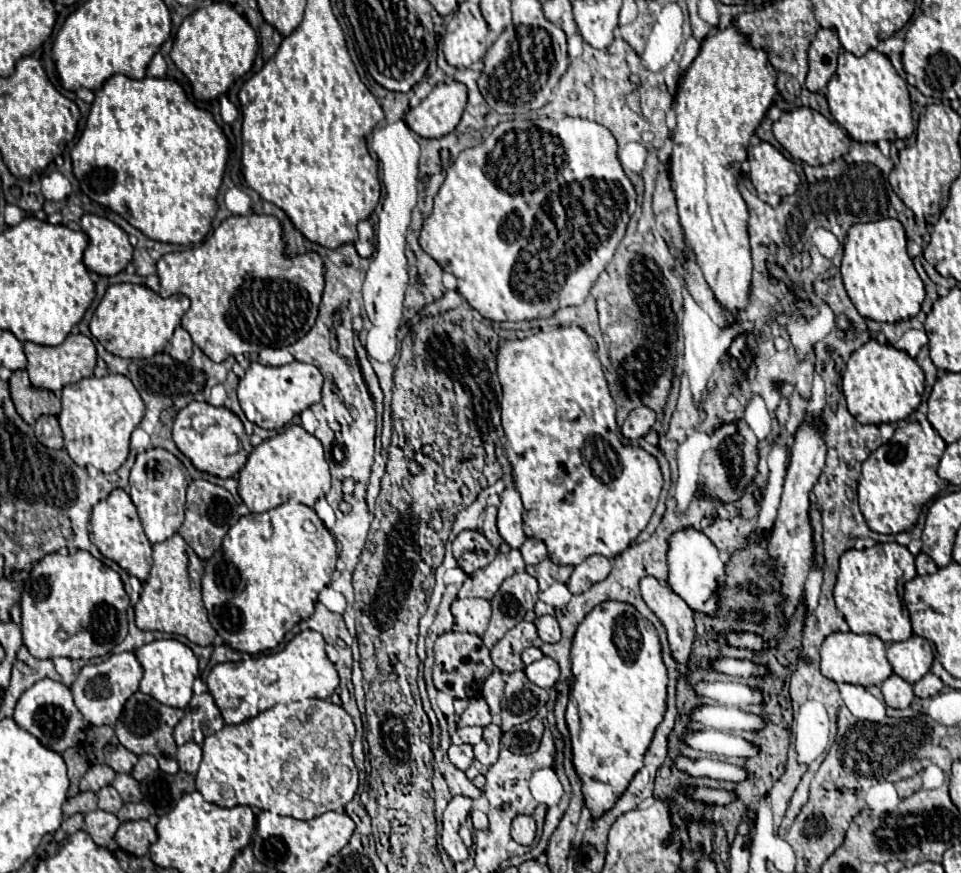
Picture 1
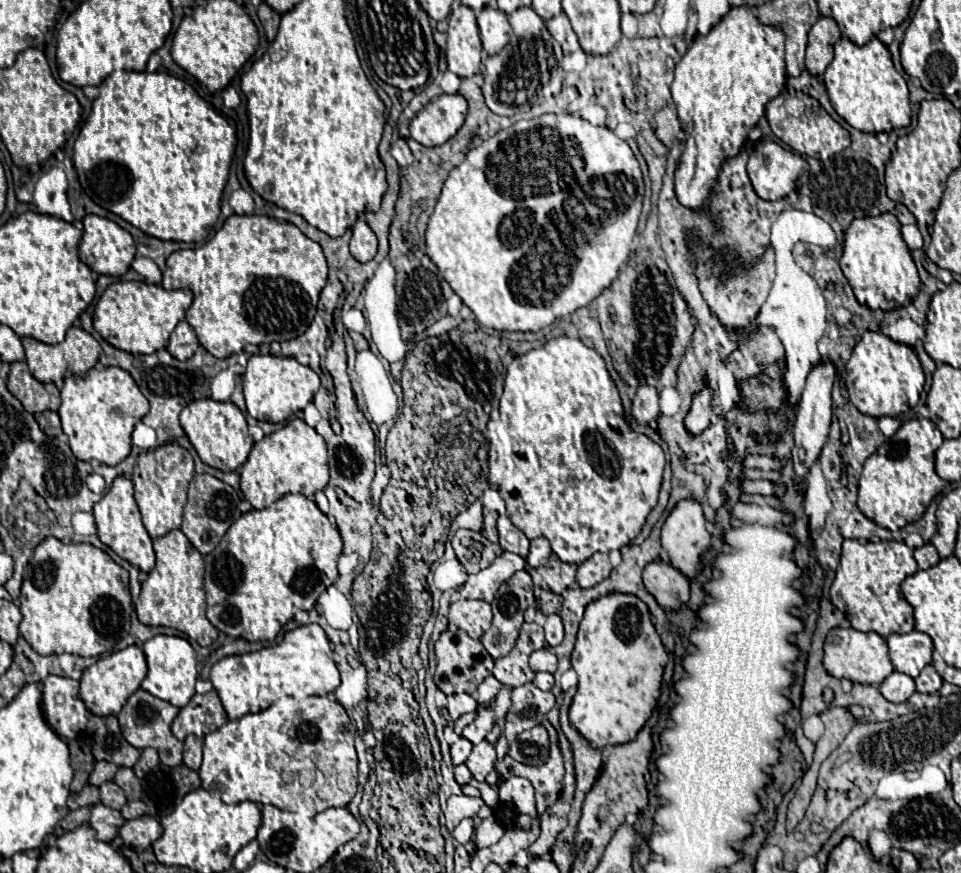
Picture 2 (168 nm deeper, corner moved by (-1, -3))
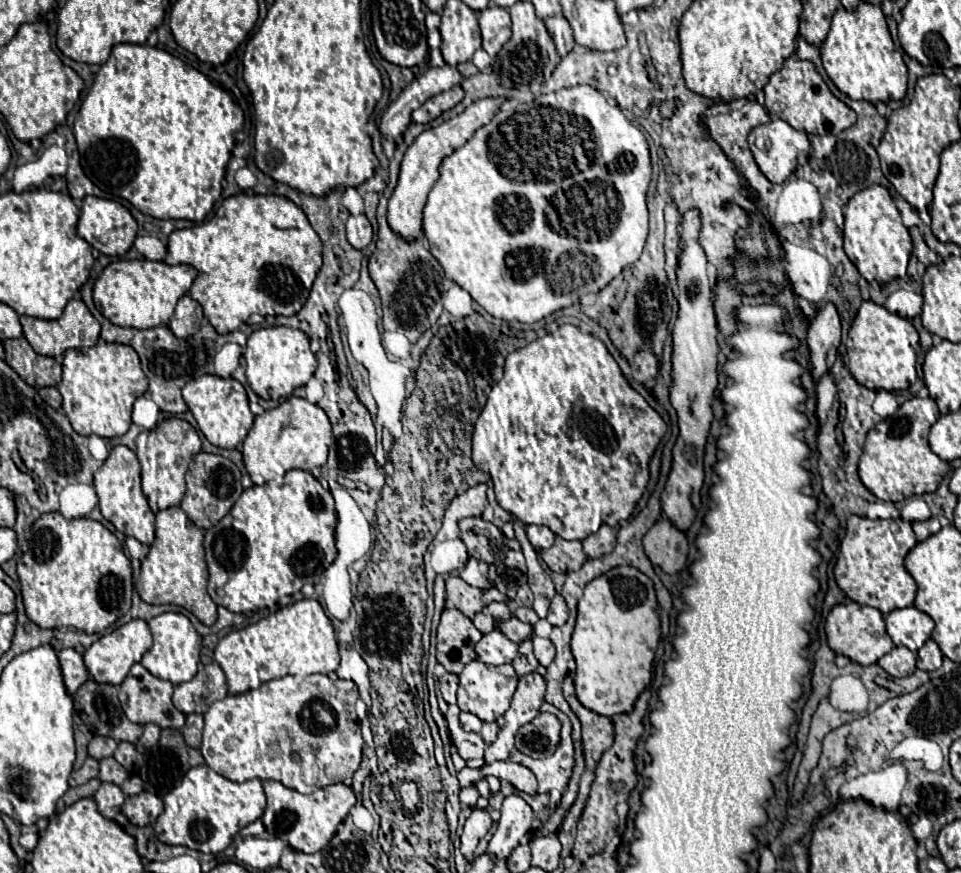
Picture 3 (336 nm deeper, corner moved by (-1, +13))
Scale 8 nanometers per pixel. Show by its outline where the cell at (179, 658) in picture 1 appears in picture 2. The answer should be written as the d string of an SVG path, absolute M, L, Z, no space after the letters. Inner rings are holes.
M153 636L151 640L147 640L143 644L143 652L147 658L149 672L147 672L141 688L177 708L183 708L195 694L195 682L197 682L197 654L195 654L193 646L185 638Z

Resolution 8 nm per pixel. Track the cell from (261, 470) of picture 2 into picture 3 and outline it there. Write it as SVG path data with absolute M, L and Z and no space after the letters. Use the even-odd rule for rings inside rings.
M291 396L281 402L277 408L265 410L263 414L255 416L253 428L249 430L243 442L243 462L253 478L255 484L265 484L273 478L283 476L285 472L299 468L299 470L313 470L327 462L327 448L331 442L331 422L323 408L317 404L307 402L305 398Z

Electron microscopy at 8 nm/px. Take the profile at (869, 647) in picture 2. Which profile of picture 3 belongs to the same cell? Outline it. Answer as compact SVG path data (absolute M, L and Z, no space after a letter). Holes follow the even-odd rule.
M843 602L831 608L827 622L825 622L825 634L827 634L827 642L829 648L835 654L843 654L849 656L853 662L867 666L867 664L875 664L881 656L885 656L887 652L891 652L891 648L895 646L891 642L891 638L885 632L885 618L877 608L871 606L861 606L857 602Z

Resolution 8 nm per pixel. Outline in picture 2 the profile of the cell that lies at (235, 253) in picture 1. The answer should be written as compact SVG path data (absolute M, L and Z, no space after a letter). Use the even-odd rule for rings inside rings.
M233 214L231 218L225 220L223 228L209 240L205 242L203 246L199 248L191 248L191 250L177 250L173 252L169 258L167 258L167 268L163 272L163 288L167 290L177 290L177 288L189 288L193 292L193 304L191 308L187 310L187 322L191 324L191 328L195 330L197 338L199 338L199 344L209 352L213 354L215 358L229 358L233 354L239 354L241 350L245 350L247 344L271 344L271 342L285 342L285 340L293 340L297 336L301 336L311 320L315 318L315 312L317 312L317 300L319 300L319 294L323 290L323 284L327 282L327 262L325 262L325 256L323 256L323 250L319 248L317 242L309 240L295 224L289 224L289 222L279 222L275 218L269 218L269 216L257 216L257 214L251 214L251 216L237 216Z

